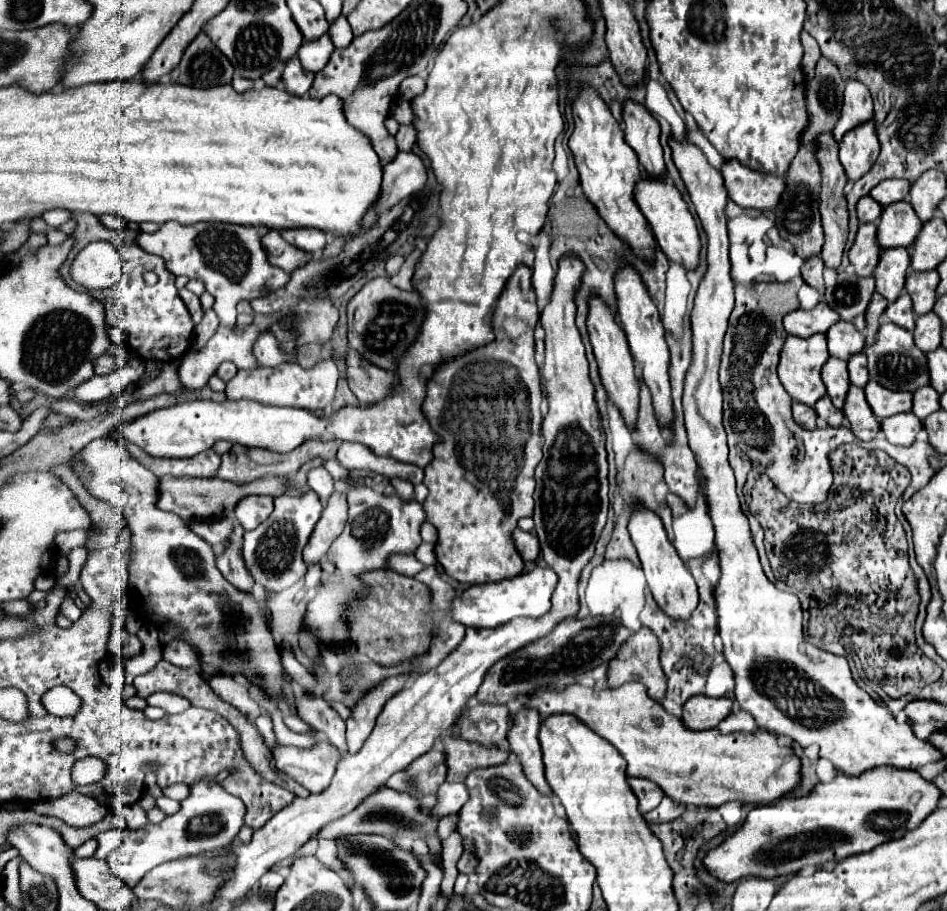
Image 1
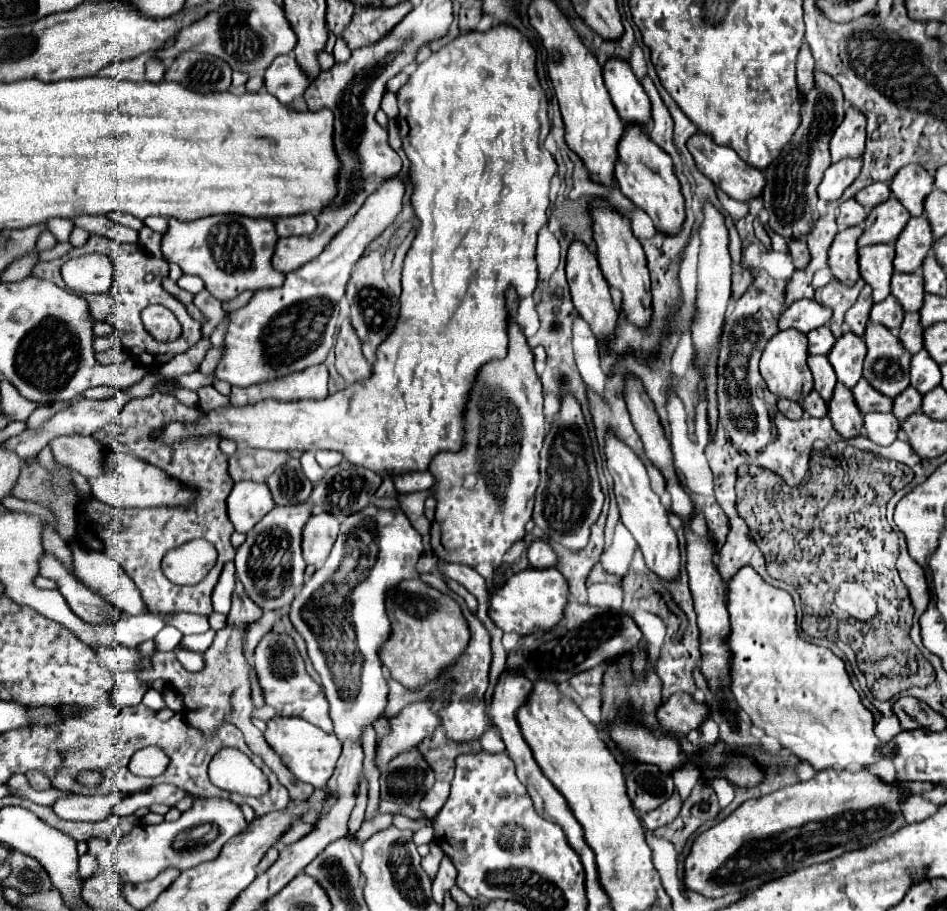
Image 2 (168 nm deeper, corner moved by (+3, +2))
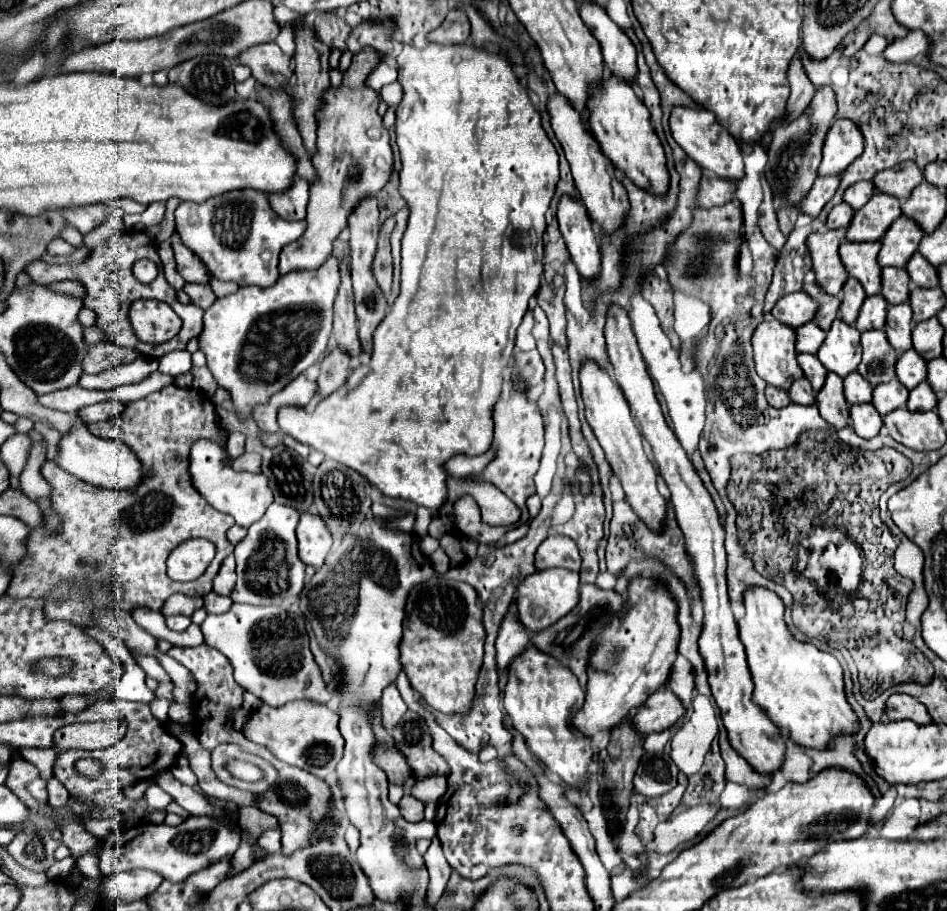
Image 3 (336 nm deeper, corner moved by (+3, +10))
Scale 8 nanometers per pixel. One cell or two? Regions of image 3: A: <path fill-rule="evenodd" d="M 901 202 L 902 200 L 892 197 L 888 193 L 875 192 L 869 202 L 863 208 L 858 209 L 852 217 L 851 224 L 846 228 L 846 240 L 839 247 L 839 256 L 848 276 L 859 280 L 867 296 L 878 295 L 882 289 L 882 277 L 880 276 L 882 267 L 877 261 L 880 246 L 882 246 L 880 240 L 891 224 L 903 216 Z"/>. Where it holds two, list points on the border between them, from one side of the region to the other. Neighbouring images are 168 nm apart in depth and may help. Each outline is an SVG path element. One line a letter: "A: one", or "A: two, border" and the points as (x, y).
A: two, border (845, 240), (862, 241), (879, 241)

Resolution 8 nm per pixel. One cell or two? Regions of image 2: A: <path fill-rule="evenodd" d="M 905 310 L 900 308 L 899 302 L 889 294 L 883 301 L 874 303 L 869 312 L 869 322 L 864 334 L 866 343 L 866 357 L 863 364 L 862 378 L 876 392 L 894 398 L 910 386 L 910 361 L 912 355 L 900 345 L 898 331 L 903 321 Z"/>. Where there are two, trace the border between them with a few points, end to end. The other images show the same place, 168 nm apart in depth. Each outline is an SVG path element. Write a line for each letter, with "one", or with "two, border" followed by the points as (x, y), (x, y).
A: two, border (869, 322), (882, 324), (896, 335)

